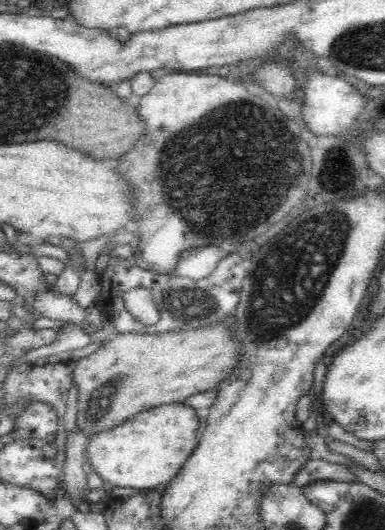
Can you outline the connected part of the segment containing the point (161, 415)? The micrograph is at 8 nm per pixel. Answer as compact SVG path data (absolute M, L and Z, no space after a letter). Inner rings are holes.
M182 402L155 407L122 421L113 429L99 431L90 437L86 447L85 468L92 469L112 487L137 490L162 489L171 482L199 442L199 418Z

